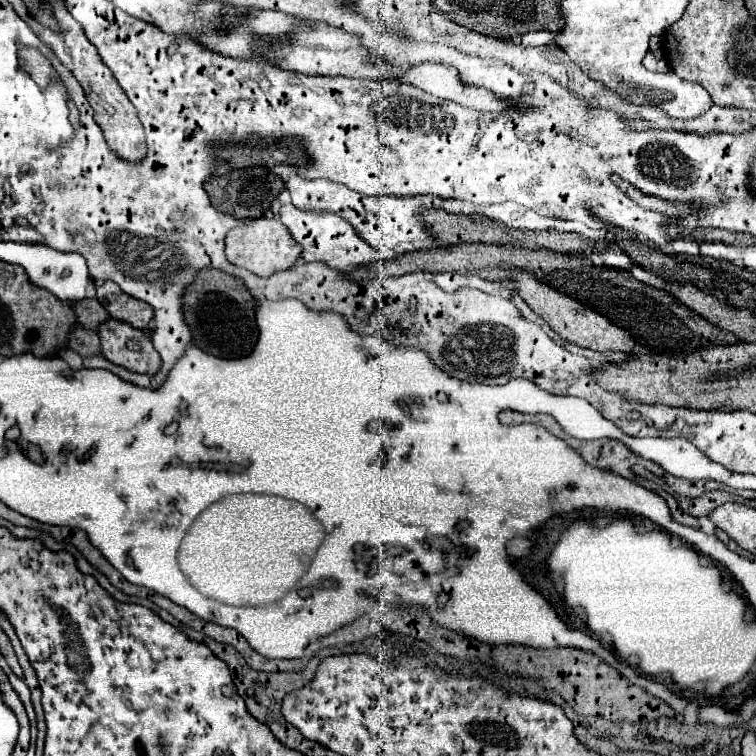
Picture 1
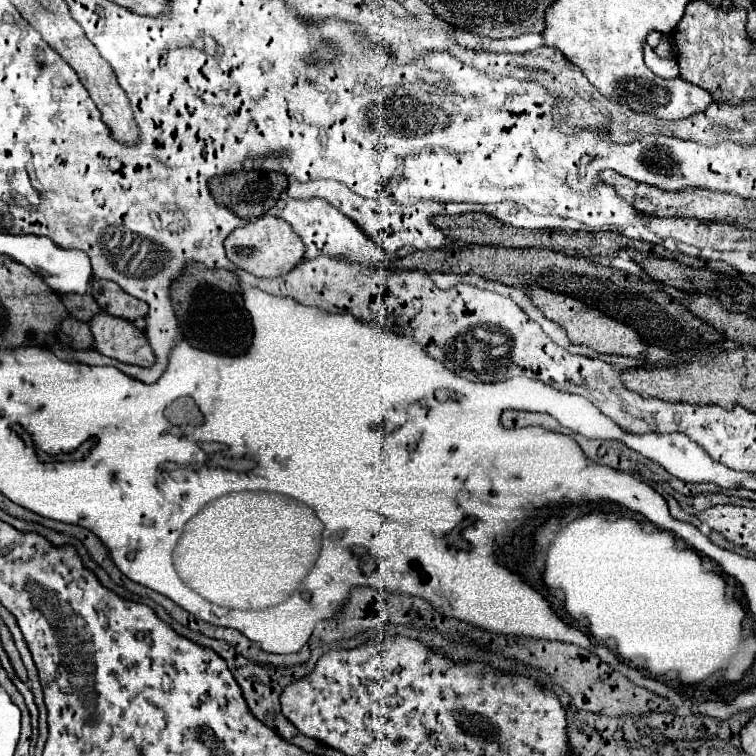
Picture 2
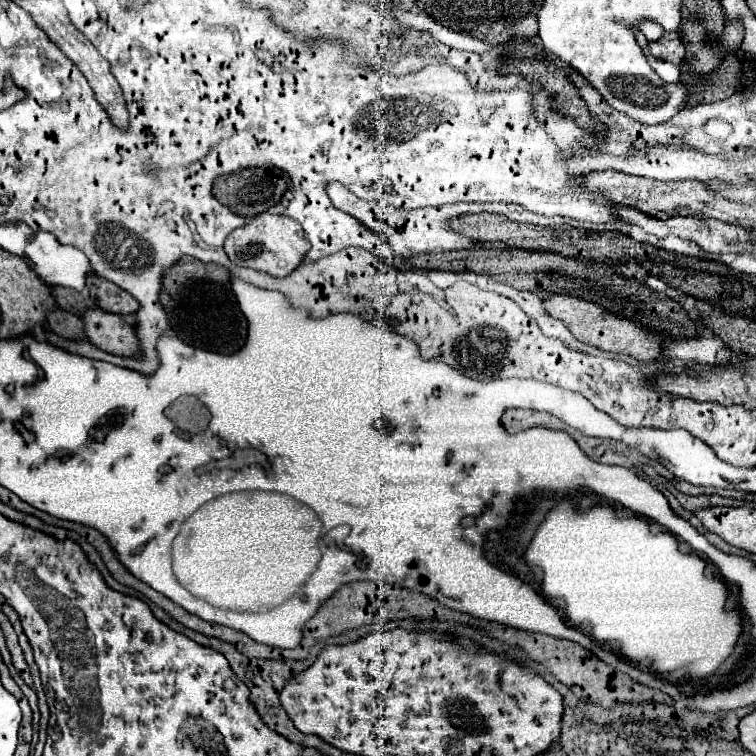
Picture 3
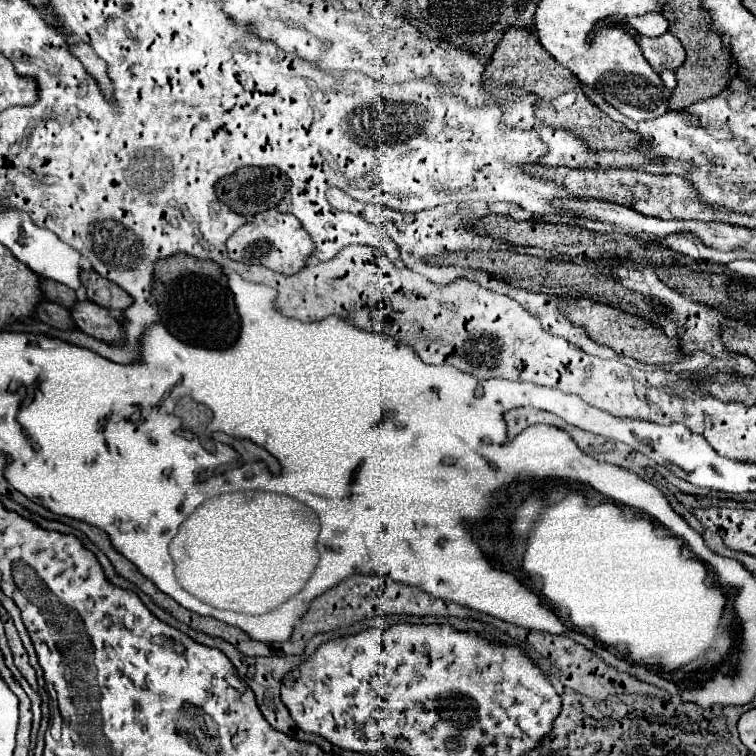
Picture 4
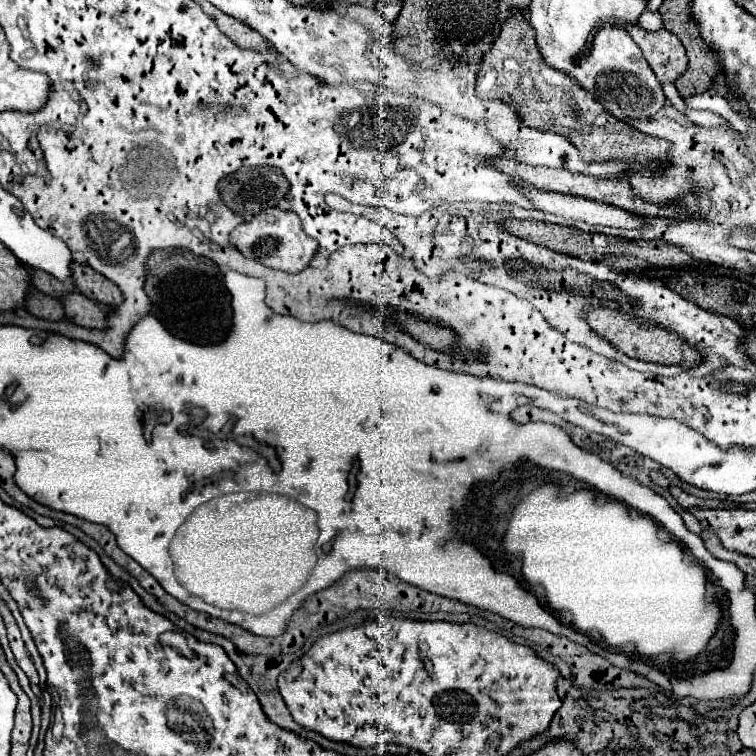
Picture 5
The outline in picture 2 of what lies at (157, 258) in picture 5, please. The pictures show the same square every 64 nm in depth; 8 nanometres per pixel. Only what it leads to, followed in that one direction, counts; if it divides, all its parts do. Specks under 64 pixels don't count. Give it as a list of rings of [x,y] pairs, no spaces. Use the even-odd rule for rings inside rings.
[[[188,262],[184,272],[170,286],[170,300],[186,342],[214,354],[238,356],[246,352],[252,342],[252,322],[242,304],[236,274],[224,268],[200,268],[196,264],[198,262]]]

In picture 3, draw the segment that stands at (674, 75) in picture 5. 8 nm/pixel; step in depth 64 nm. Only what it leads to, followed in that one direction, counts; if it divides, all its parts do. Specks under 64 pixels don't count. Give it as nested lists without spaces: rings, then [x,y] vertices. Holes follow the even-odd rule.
[[[666,32],[660,40],[656,42],[648,42],[648,52],[656,58],[656,60],[662,60],[662,62],[670,62],[670,64],[680,64],[686,56],[686,48],[680,40],[680,34],[676,32]]]

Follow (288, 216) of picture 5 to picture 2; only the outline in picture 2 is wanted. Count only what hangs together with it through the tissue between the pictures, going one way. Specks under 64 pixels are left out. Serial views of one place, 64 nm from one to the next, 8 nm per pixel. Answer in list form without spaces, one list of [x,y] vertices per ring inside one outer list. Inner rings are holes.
[[[268,214],[230,232],[224,246],[226,246],[226,256],[236,266],[262,278],[278,278],[288,274],[304,258],[304,250],[306,250],[300,236],[294,232],[294,228],[290,228],[286,220]]]

